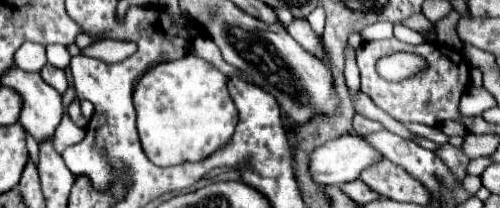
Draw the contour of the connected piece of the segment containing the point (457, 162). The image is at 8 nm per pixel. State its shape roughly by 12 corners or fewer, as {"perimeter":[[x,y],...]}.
{"perimeter":[[441,145],[437,155],[449,163],[459,181],[465,178],[469,157],[461,147]]}

